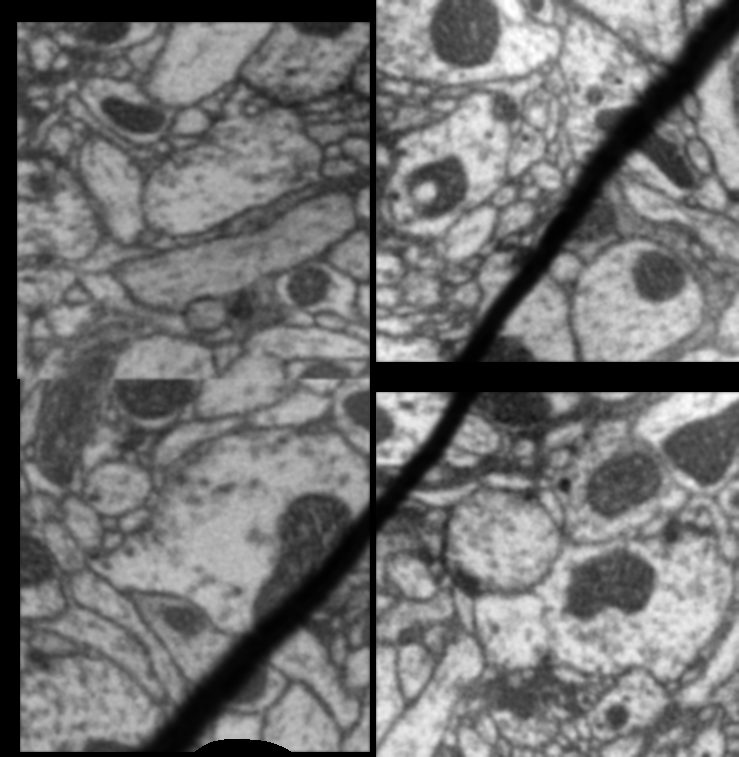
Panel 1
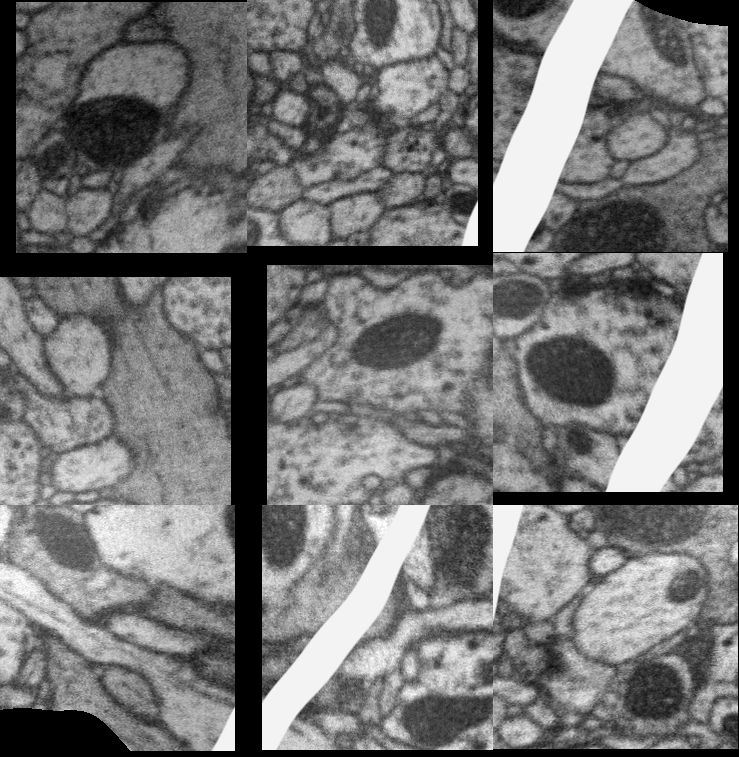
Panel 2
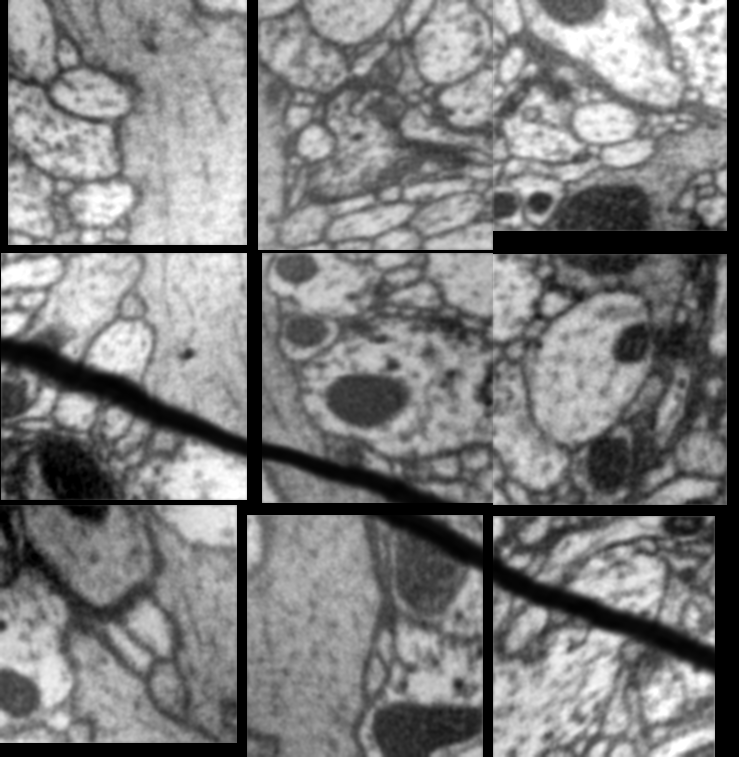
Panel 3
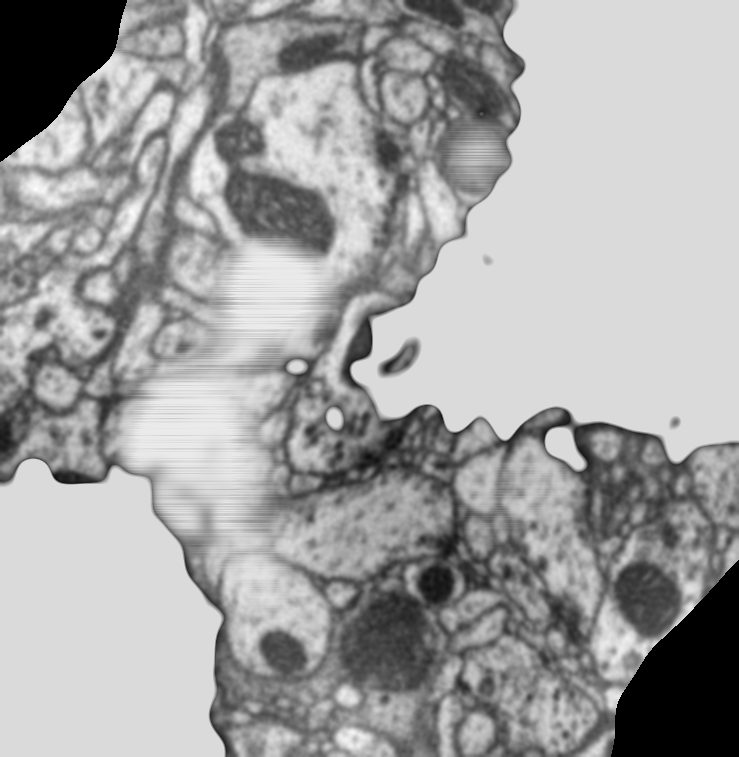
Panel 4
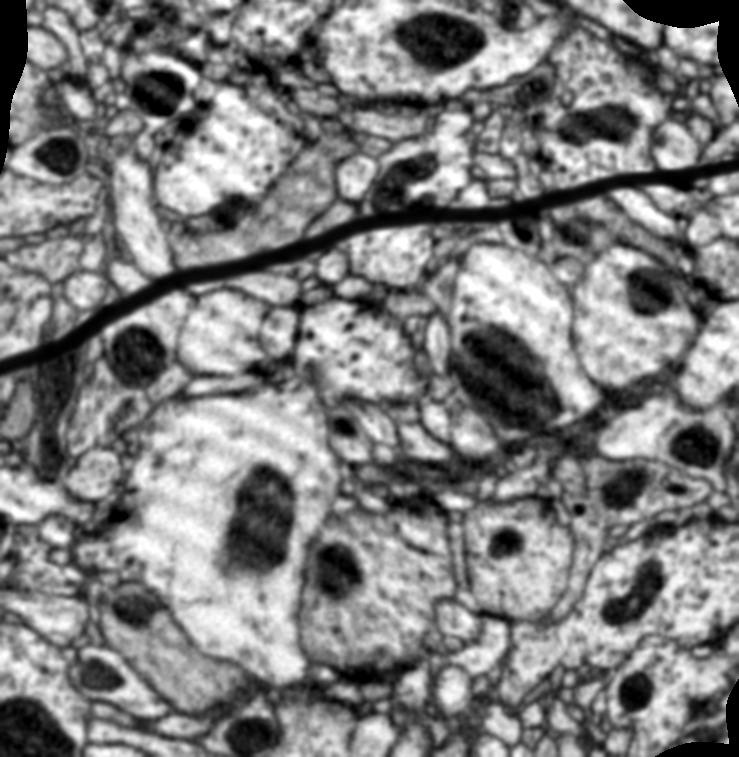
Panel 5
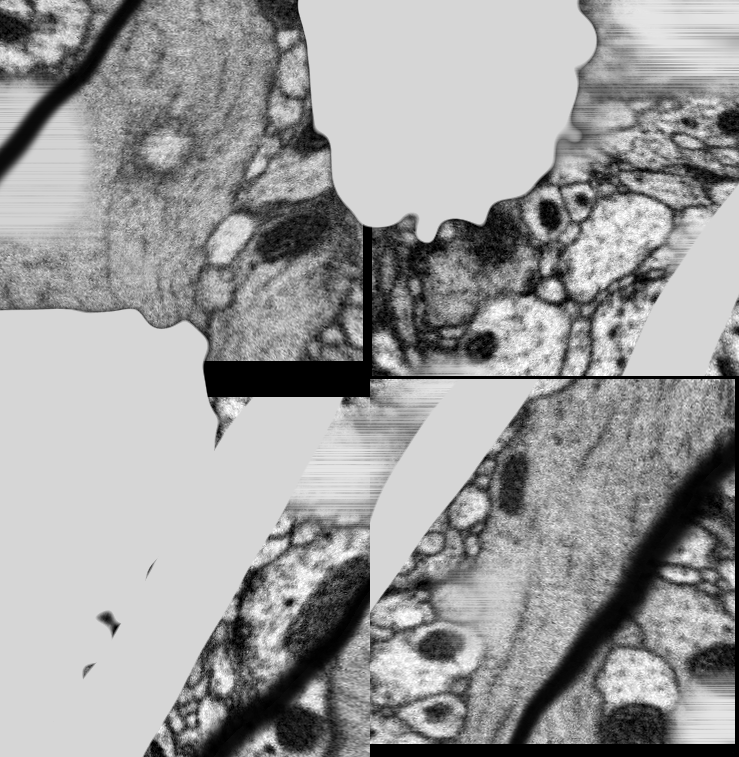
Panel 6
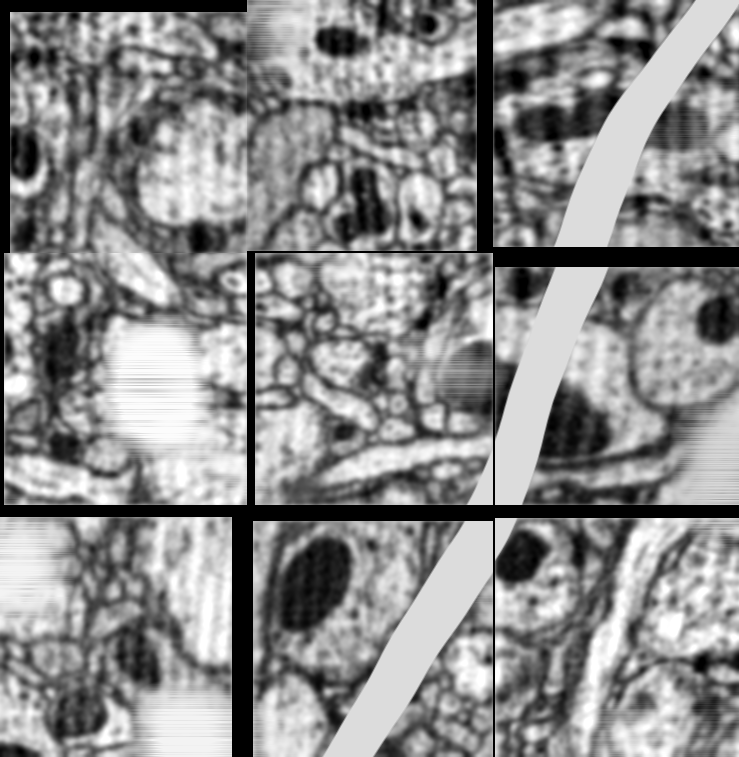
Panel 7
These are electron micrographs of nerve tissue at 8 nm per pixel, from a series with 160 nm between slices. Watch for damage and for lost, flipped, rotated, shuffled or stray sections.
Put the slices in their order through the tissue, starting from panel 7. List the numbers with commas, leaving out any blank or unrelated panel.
7, 5, 1, 4, 2, 3, 6

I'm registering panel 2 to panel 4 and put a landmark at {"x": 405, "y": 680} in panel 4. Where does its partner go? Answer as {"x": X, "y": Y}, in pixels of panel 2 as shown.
{"x": 639, "y": 215}

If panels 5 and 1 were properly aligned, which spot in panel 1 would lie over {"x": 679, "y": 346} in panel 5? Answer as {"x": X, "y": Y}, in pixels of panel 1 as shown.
{"x": 697, "y": 322}

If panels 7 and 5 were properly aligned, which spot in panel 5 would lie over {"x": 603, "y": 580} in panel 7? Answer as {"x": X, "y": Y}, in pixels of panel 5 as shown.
{"x": 589, "y": 562}

